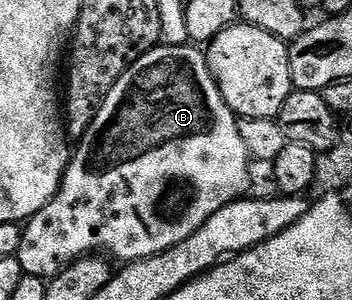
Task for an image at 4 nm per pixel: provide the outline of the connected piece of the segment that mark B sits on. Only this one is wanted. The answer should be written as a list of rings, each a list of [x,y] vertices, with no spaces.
[[[157,45],[149,53],[142,55],[136,63],[129,65],[129,69],[125,69],[125,73],[121,73],[121,77],[117,77],[117,85],[113,85],[113,89],[109,89],[101,109],[97,109],[97,113],[89,125],[89,129],[74,146],[75,155],[73,151],[67,170],[63,173],[63,183],[59,187],[59,192],[52,195],[49,202],[39,212],[32,215],[23,227],[17,258],[23,267],[24,275],[35,275],[39,279],[47,281],[58,275],[60,271],[64,271],[76,259],[90,256],[92,253],[106,253],[112,260],[123,259],[119,261],[153,257],[157,253],[185,241],[185,237],[193,237],[193,233],[197,233],[197,229],[201,229],[201,225],[205,225],[205,221],[209,221],[209,217],[213,217],[213,213],[217,213],[217,209],[235,202],[244,194],[249,185],[247,177],[249,156],[245,149],[245,141],[241,141],[239,119],[221,97],[219,86],[216,85],[215,78],[211,76],[211,71],[207,68],[206,54],[195,45],[182,47]]]

